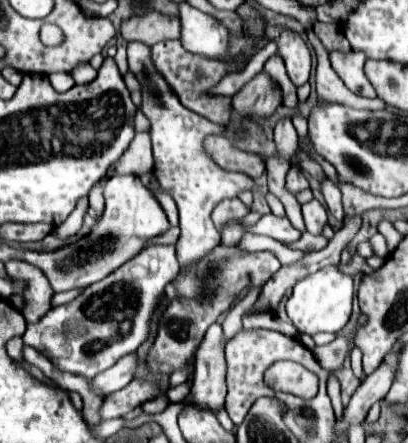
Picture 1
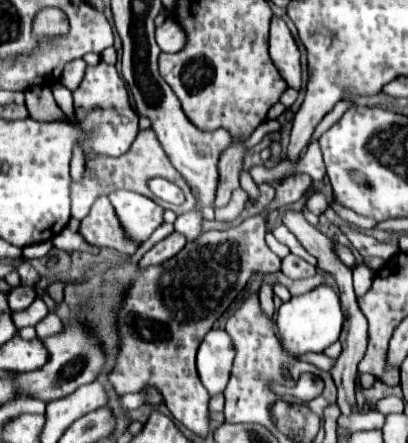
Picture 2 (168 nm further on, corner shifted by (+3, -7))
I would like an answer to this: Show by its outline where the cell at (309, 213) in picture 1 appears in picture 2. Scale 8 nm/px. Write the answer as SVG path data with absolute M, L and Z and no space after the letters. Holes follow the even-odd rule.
M314 193L310 199L308 199L308 209L316 215L322 215L326 209L328 209L328 201L326 201L326 195L324 193Z

